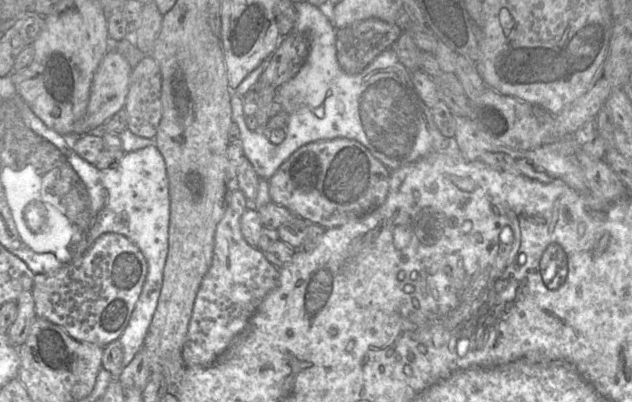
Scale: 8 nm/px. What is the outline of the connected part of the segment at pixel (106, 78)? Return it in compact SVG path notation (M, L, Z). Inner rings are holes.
M111 47L100 62L91 85L89 103L83 117L73 127L72 136L81 136L93 130L101 130L102 126L120 109L125 108L129 91L132 67L126 58L114 47Z

